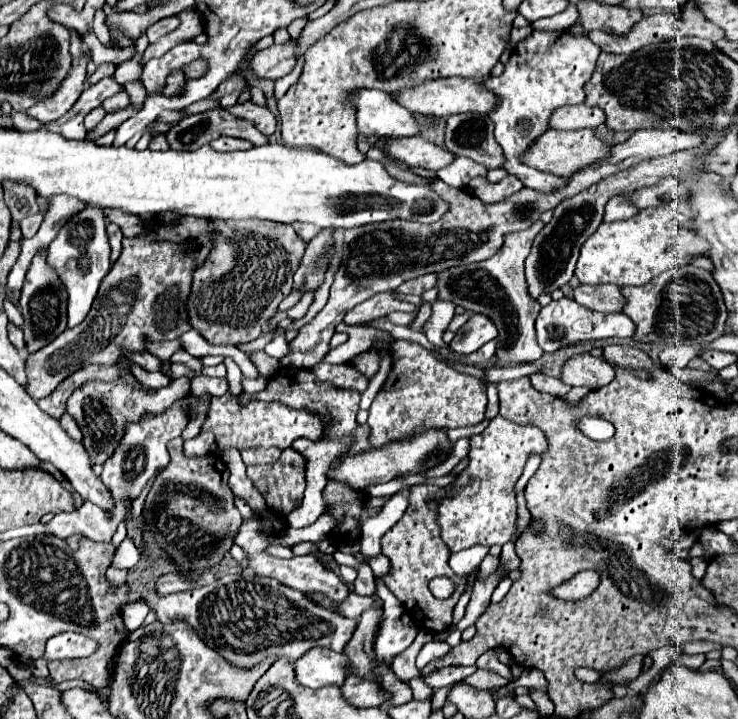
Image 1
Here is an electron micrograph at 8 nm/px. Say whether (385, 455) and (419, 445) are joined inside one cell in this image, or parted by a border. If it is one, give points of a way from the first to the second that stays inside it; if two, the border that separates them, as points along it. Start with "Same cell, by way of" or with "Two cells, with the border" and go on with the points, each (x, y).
Same cell, by way of (402, 451)

